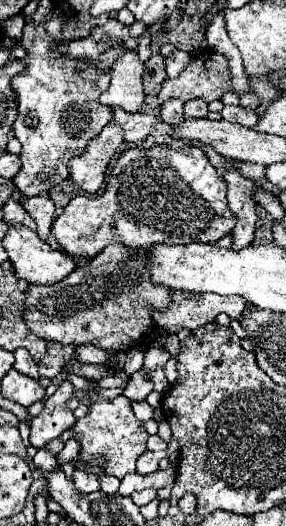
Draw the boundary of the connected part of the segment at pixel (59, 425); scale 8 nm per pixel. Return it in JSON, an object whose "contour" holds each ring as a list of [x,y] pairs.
{"contour":[[[70,382],[60,384],[60,388],[46,400],[42,412],[32,418],[30,424],[30,444],[34,448],[44,448],[50,440],[60,438],[60,434],[76,422],[74,414],[66,408],[66,402],[72,398],[74,386]]]}

